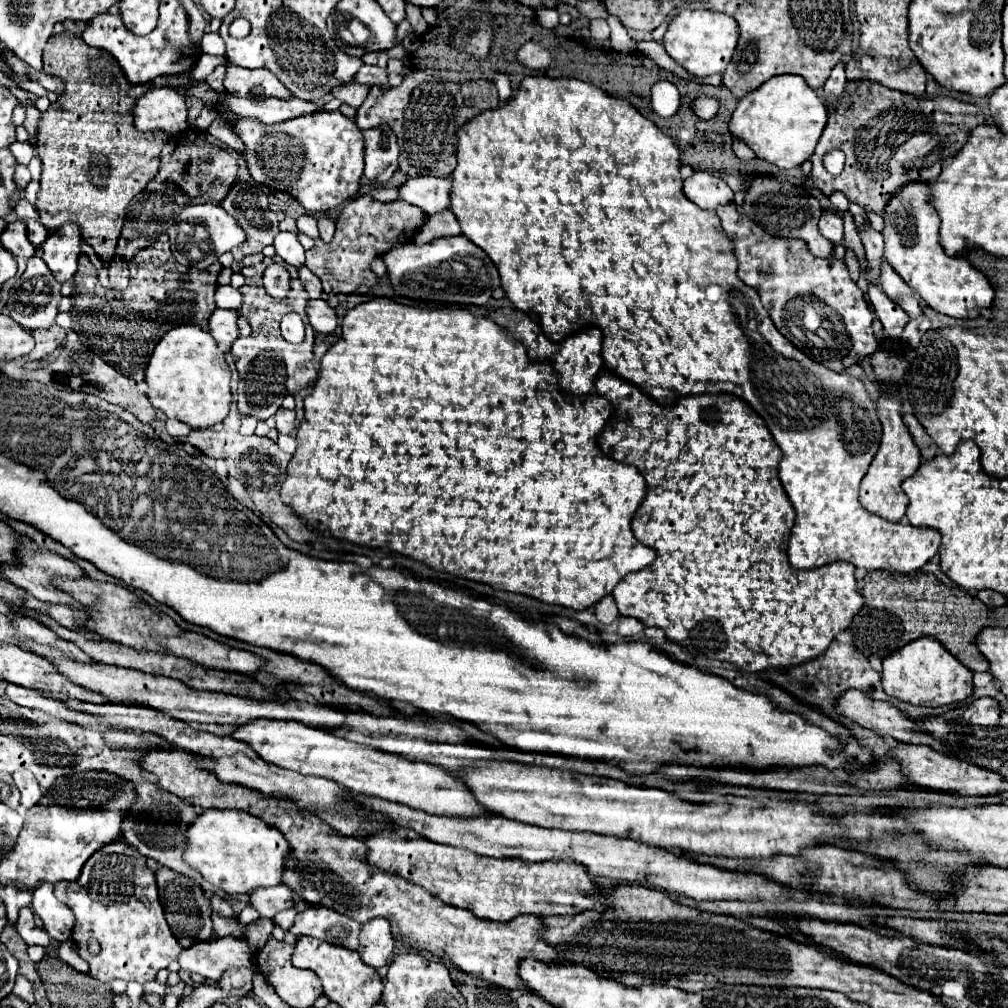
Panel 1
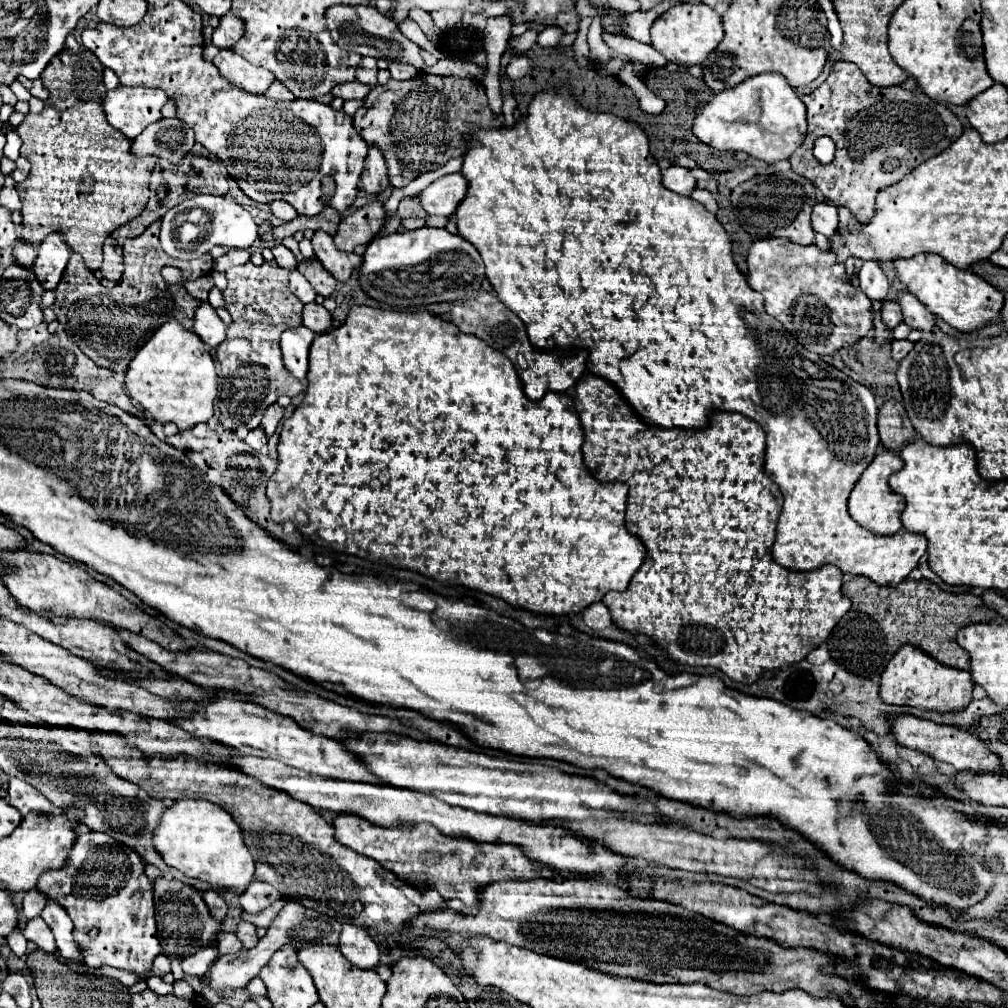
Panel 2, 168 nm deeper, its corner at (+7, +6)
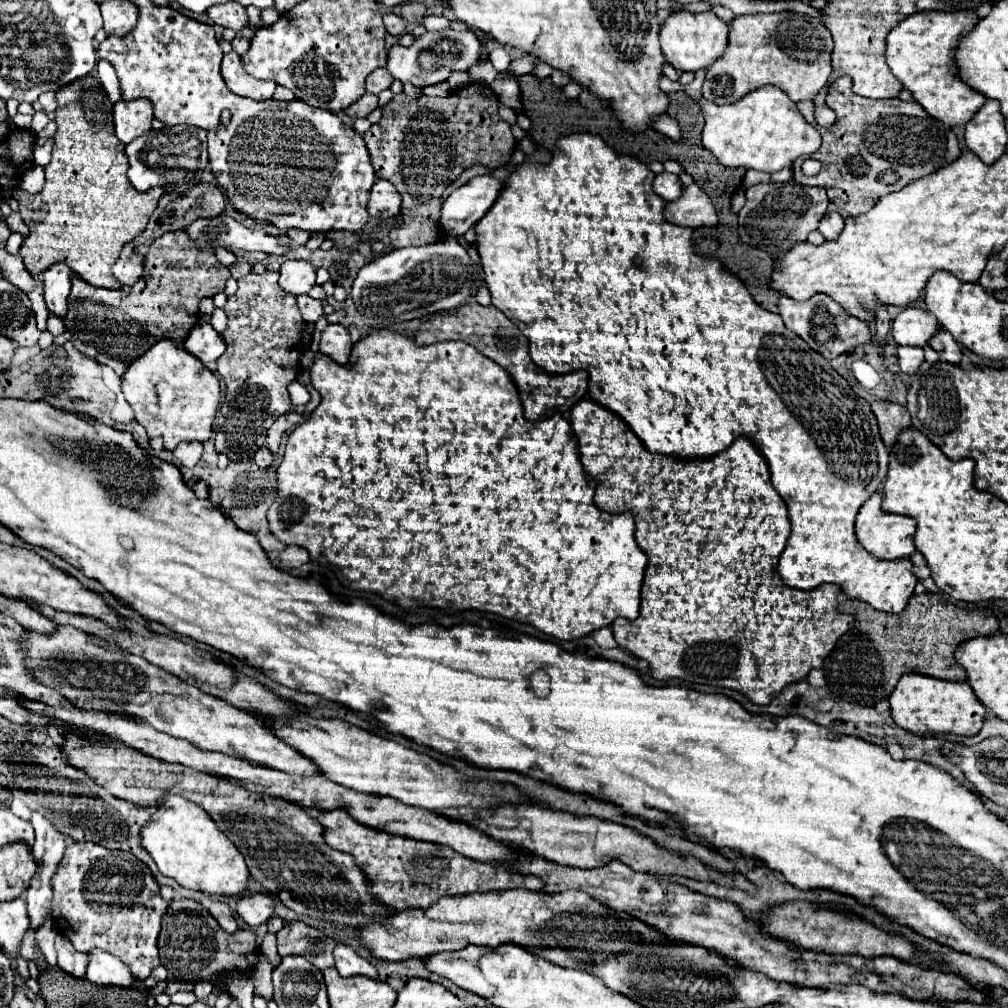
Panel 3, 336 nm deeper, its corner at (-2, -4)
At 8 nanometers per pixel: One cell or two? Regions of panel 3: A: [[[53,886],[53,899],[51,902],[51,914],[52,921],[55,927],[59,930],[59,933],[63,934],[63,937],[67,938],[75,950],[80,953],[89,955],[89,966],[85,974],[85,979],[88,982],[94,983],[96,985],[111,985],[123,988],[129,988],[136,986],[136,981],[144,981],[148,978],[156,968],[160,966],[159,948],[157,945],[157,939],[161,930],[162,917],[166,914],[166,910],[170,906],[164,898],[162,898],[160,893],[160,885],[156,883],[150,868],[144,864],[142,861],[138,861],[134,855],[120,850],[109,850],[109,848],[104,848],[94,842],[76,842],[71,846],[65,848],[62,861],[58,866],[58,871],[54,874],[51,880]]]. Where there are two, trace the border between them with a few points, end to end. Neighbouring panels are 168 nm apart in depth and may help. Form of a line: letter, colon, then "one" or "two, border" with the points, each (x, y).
A: two, border (88, 954), (95, 948), (111, 953), (129, 968), (137, 980)

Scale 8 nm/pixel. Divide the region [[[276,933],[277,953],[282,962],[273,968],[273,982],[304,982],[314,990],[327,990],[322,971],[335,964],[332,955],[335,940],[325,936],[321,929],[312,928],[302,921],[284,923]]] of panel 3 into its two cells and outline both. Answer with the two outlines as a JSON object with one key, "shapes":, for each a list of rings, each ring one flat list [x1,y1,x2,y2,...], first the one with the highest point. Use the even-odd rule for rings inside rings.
{"shapes":[[[287,922,276,932,277,953,280,957,299,955,315,964,320,971,335,964,332,955,336,942,325,936,321,929,312,928,304,922]],[[299,955,281,957,282,962,273,968,273,982,304,982,314,990,327,990,322,971]]]}

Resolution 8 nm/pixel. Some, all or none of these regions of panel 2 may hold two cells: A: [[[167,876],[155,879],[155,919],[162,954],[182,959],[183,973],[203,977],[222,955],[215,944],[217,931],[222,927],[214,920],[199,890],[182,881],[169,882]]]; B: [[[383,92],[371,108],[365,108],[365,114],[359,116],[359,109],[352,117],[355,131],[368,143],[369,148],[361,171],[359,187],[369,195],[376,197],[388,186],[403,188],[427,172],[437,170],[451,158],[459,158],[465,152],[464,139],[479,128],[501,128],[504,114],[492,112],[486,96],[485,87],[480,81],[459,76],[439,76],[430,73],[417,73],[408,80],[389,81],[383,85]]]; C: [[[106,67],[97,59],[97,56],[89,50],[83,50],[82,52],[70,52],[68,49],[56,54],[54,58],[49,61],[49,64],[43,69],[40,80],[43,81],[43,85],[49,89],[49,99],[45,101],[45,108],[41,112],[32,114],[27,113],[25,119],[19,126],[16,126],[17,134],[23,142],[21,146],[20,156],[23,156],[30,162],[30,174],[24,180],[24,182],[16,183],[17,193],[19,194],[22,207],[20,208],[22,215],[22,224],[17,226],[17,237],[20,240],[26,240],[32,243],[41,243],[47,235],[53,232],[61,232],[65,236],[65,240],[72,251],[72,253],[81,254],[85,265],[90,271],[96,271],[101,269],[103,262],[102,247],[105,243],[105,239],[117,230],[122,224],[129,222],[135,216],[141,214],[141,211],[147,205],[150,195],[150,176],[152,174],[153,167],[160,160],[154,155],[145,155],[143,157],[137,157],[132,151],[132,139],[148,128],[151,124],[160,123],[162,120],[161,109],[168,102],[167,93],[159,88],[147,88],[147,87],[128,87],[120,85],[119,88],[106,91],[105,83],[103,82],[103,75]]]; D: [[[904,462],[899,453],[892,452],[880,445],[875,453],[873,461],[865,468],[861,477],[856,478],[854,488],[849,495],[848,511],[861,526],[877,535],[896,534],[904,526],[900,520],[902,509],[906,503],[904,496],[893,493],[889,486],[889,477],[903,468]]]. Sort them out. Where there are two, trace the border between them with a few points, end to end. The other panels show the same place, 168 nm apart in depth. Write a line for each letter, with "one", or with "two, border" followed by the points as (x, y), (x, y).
A: two, border (214, 944), (204, 945), (182, 959)
B: two, border (369, 145), (374, 144), (382, 153), (390, 185)
C: two, border (106, 91), (102, 100), (105, 119), (112, 127), (116, 127), (131, 139)
D: one

